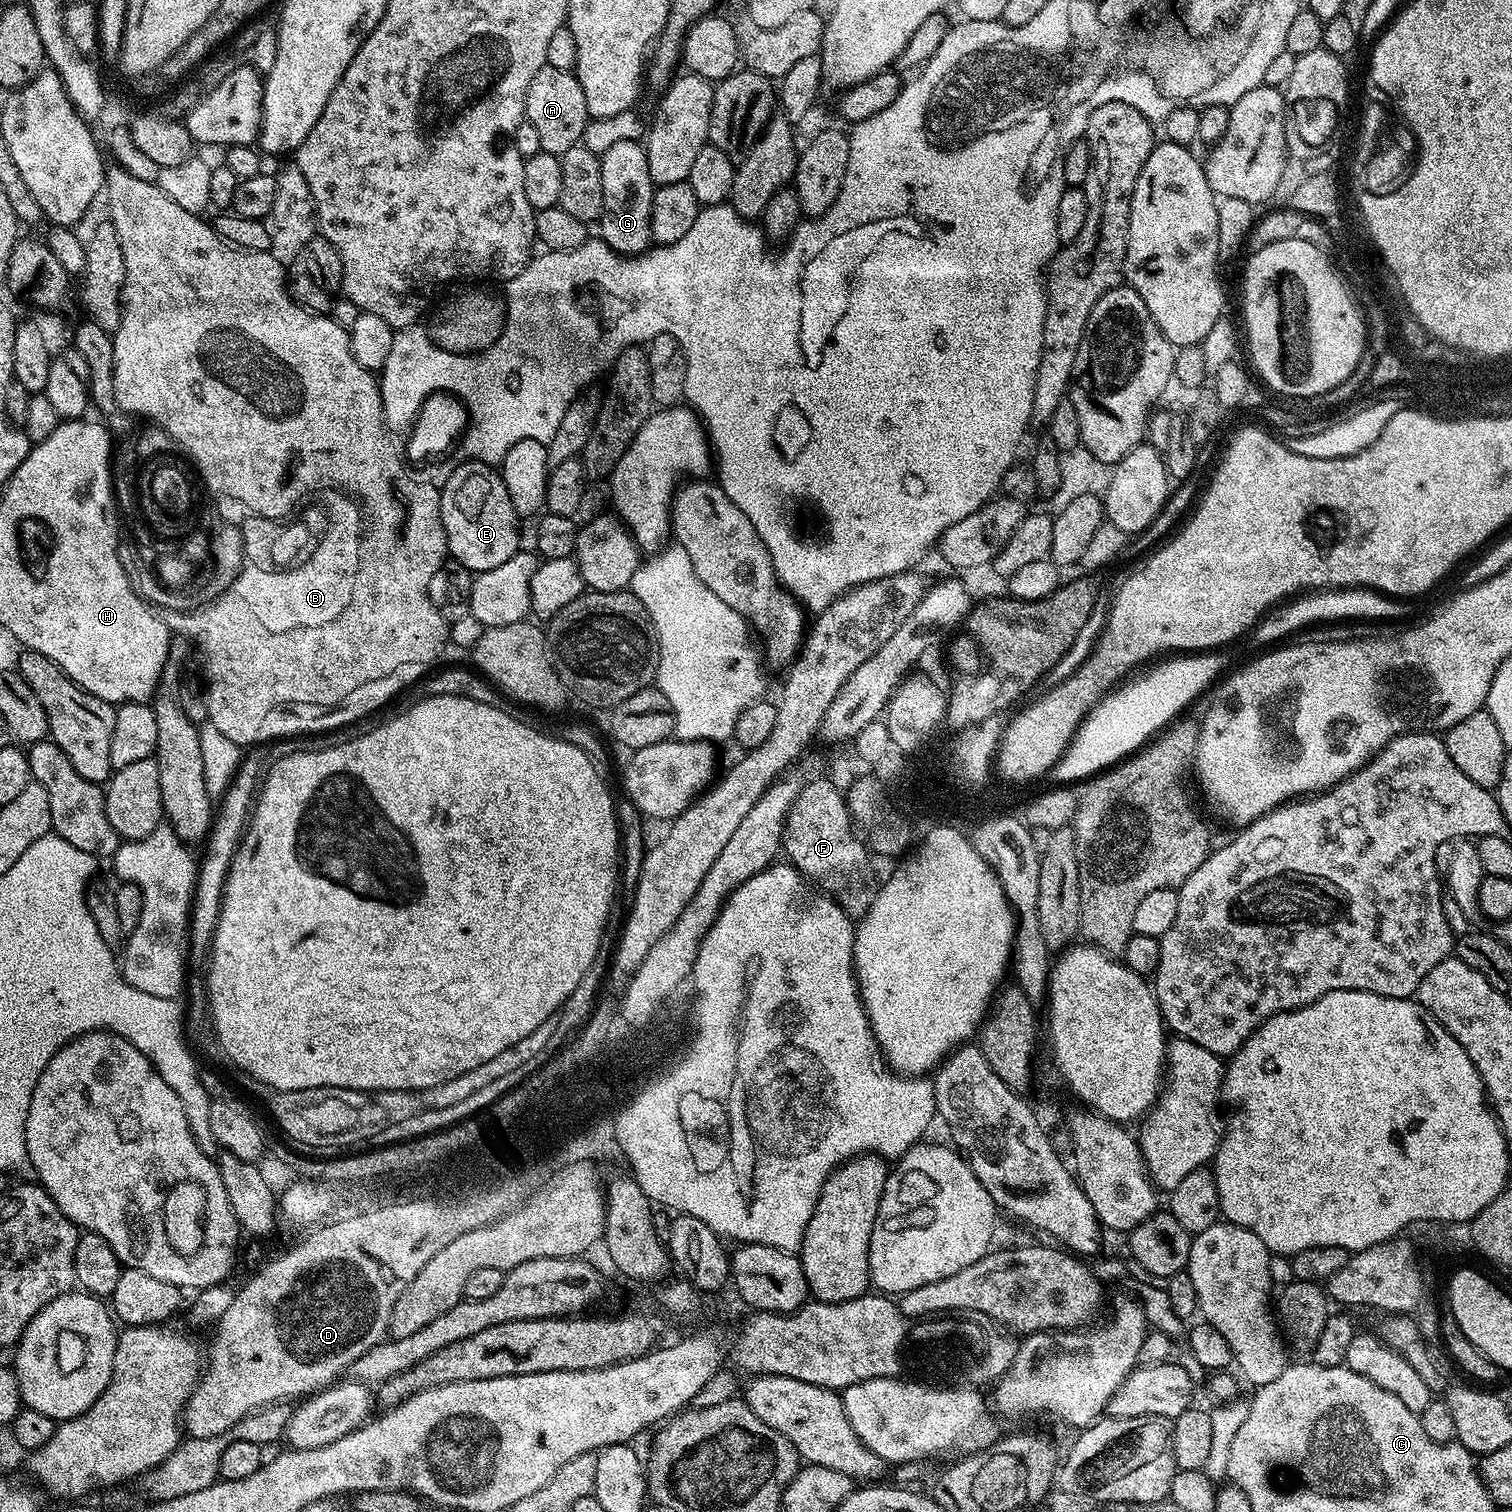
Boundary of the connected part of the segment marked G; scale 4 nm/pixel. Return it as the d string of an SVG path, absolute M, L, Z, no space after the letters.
M638 140L618 142L602 153L602 202L604 209L598 221L599 239L605 240L620 256L639 256L648 251L652 238L652 194L654 185L650 166L646 166L644 144Z

